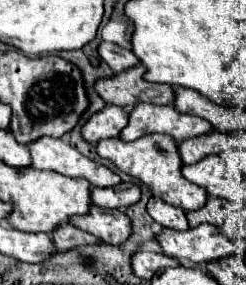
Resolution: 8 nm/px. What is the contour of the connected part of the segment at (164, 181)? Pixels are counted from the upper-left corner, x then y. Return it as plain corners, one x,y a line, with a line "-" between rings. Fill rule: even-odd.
158,133
144,135
142,139
136,139
130,143
122,141
120,137
114,137
114,139
106,139
106,141
98,143
96,151
102,159
112,161
120,171
146,183
154,197
158,197
170,205
182,207
184,211
198,211
206,205
206,197
208,197
206,189
184,179
184,175
180,173
182,161
178,155
178,143
174,139
170,139
168,135
158,135

